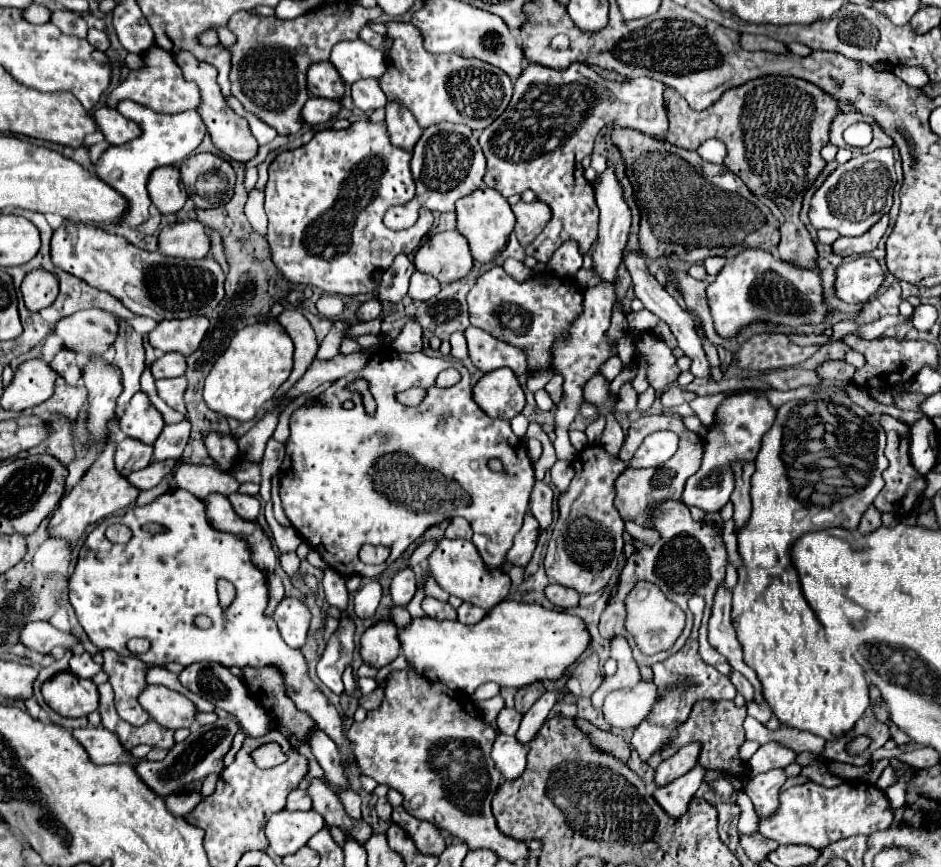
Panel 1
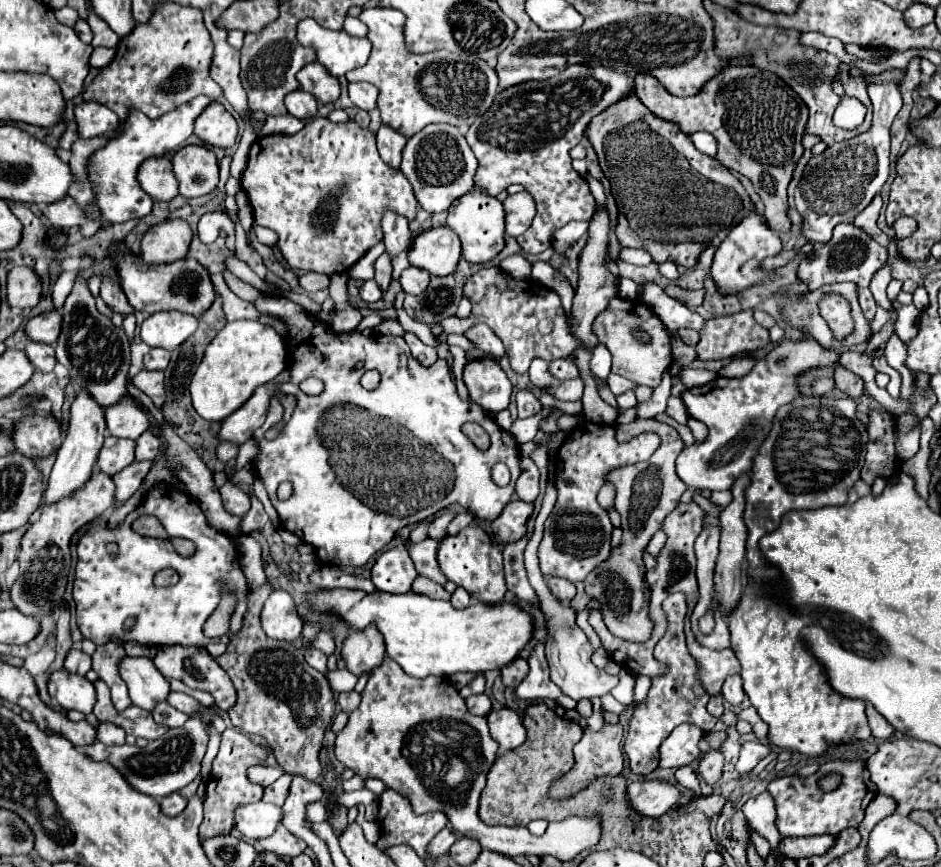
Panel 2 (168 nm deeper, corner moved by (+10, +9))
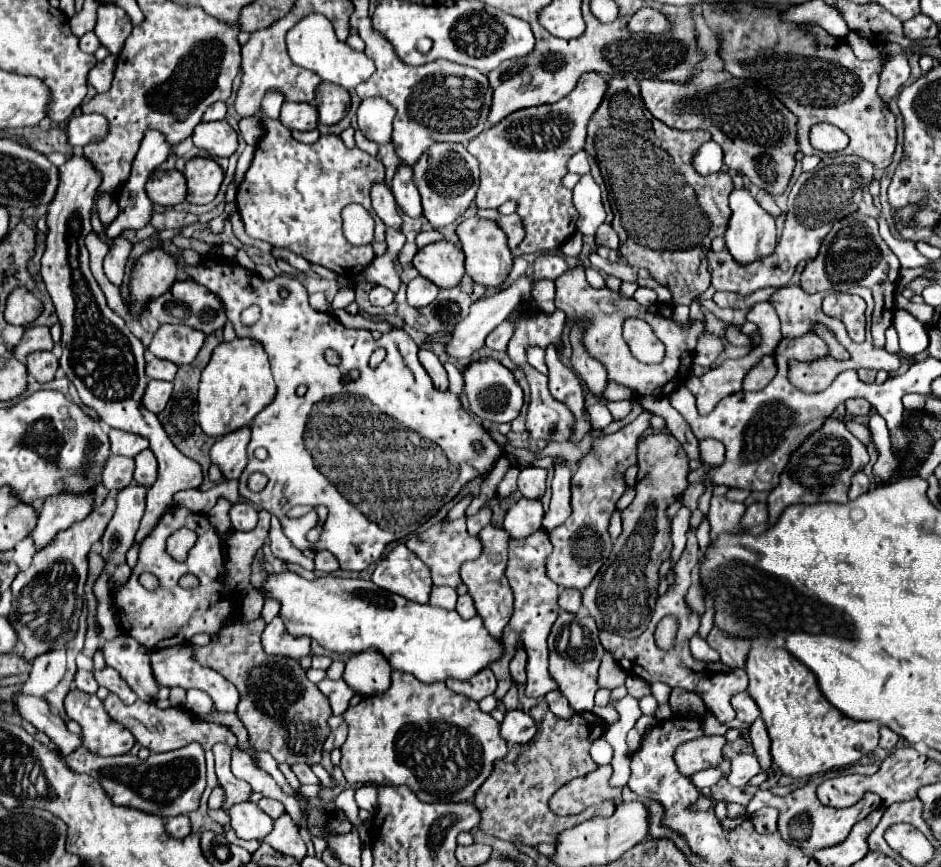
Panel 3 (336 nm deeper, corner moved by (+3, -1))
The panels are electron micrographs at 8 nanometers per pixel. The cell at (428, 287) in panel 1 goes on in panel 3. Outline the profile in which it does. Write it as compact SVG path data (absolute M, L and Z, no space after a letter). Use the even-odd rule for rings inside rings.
M420 275L408 283L408 303L412 307L426 307L436 299L436 295L438 287Z

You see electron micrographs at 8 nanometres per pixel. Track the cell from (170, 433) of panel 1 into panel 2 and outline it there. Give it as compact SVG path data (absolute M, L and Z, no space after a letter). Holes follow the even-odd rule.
M145 431L137 441L135 441L135 461L155 461L159 455L159 439Z

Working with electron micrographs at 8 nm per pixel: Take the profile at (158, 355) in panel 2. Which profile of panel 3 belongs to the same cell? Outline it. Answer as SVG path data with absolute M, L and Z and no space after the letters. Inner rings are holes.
M152 359L146 365L148 379L162 379L162 381L174 381L178 367L166 359Z

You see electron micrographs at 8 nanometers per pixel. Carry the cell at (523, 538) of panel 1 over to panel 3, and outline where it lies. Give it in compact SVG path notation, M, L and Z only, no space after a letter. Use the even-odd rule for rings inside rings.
M520 499L516 501L506 517L504 517L504 529L512 539L526 539L534 531L542 529L542 503L538 499Z

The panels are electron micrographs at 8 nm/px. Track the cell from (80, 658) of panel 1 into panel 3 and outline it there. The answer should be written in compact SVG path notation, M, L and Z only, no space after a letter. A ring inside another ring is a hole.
M78 669L74 683L76 683L76 687L78 687L80 691L84 691L84 693L96 693L96 689L98 689L98 683L96 683L92 671L82 671L82 669Z

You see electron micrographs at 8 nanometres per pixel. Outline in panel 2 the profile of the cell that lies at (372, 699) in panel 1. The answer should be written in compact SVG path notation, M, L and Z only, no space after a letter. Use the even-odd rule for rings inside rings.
M355 691L339 693L337 701L339 701L339 705L341 705L343 713L351 713L351 711L355 711L355 709L357 709L357 705L361 703L361 695L359 695L359 693L355 693Z

